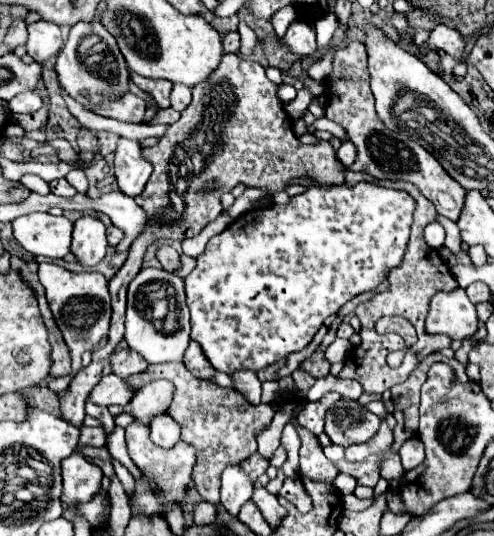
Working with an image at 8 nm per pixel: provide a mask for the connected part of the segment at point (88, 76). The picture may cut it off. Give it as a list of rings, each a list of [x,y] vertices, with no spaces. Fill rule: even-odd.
[[[80,21],[70,27],[68,41],[56,61],[56,73],[62,87],[86,109],[90,109],[90,103],[100,103],[106,97],[116,99],[124,95],[128,91],[128,79],[130,79],[126,61],[118,49],[116,39],[112,37],[112,33],[108,33],[108,29],[104,29],[104,25],[100,25],[100,21],[90,23]],[[82,91],[88,91],[90,99],[82,97],[80,95]]]

